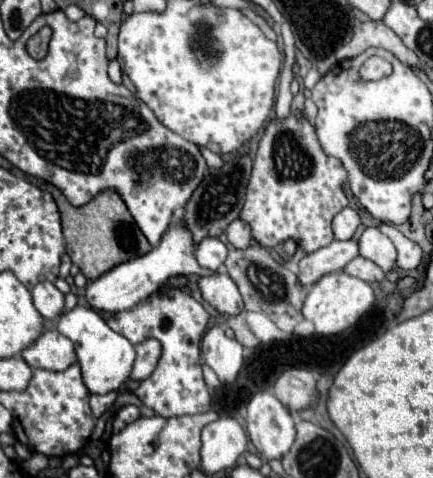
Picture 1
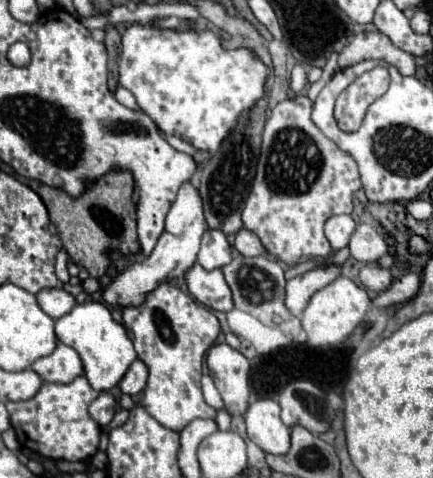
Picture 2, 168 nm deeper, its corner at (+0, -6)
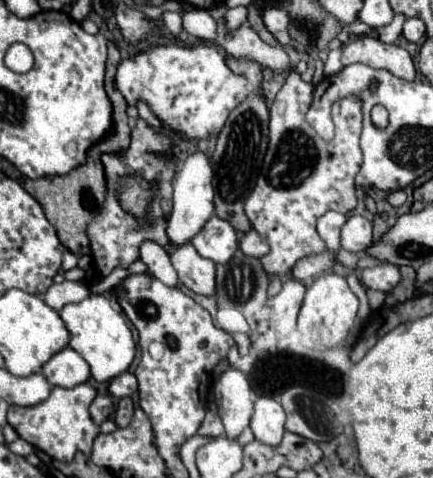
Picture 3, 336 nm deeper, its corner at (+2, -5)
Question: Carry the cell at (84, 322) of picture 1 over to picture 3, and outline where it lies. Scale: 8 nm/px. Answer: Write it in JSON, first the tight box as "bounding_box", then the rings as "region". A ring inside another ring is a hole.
{"bounding_box":[60,295,136,383],"region":[[[90,295],[80,303],[70,303],[60,309],[60,317],[64,319],[70,331],[70,347],[78,351],[90,365],[92,377],[100,383],[110,381],[124,373],[134,357],[136,357],[136,343],[132,337],[132,329],[126,323],[124,315],[112,307],[112,303],[104,295]]]}

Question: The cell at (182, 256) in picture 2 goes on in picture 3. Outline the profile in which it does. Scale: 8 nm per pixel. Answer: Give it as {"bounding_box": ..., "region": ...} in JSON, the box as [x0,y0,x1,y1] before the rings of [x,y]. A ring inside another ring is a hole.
{"bounding_box":[168,151,214,245],"region":[[[196,151],[190,155],[178,169],[178,175],[174,179],[174,209],[168,219],[168,237],[174,245],[182,245],[190,241],[202,225],[212,217],[214,213],[214,187],[212,187],[212,165],[210,157],[202,151]]]}

